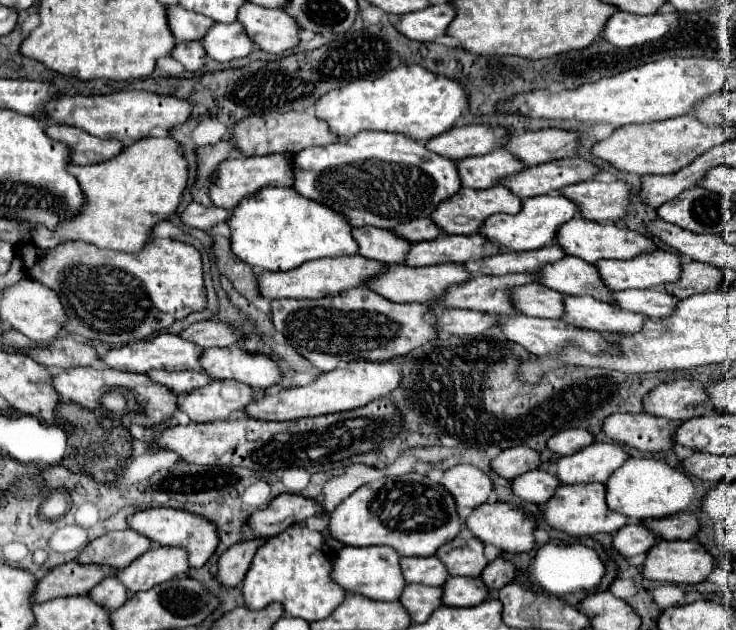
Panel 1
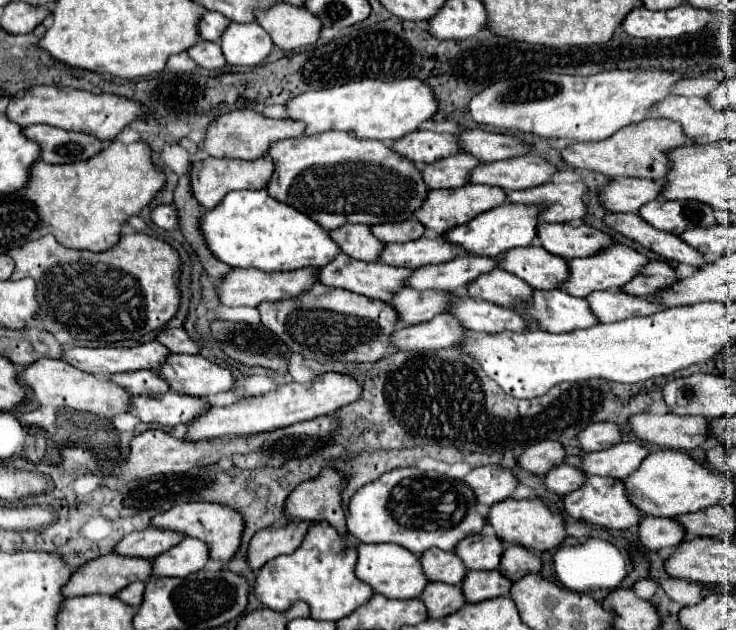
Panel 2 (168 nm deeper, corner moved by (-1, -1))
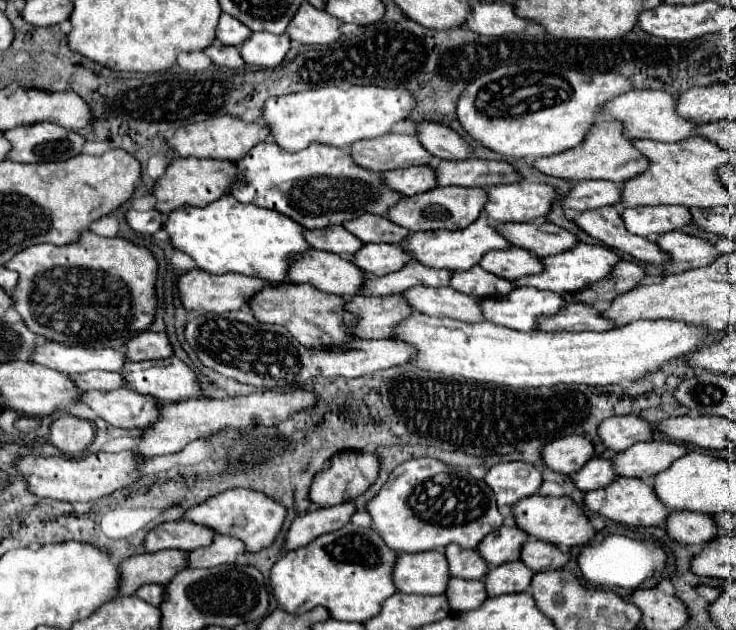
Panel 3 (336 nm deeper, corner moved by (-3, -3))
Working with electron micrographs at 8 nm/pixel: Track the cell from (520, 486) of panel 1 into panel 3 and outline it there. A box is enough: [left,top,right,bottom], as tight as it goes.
[571,458,615,492]

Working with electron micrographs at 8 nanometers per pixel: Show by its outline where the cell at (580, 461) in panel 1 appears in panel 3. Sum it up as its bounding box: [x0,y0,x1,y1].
[611,440,687,480]

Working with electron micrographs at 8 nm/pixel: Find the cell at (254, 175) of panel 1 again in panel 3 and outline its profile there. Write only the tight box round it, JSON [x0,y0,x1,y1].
[155,158,237,214]

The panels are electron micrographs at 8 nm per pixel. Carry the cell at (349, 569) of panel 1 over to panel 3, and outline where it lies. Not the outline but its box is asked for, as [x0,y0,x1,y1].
[393,550,449,594]

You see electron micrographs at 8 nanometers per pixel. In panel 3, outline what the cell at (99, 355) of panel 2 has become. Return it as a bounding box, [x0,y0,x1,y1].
[31,342,127,374]

